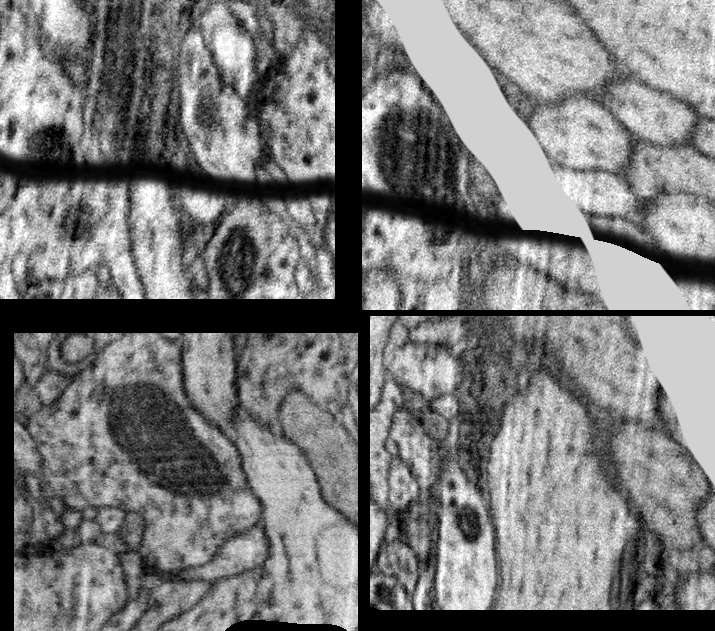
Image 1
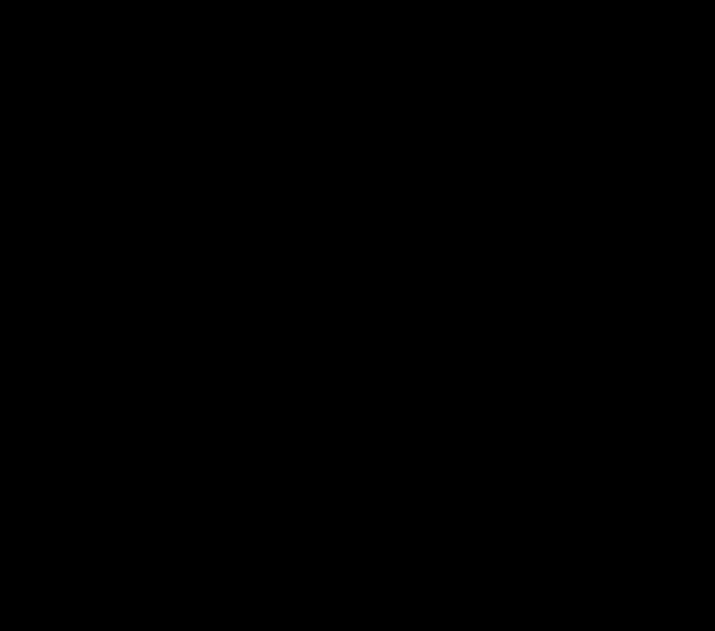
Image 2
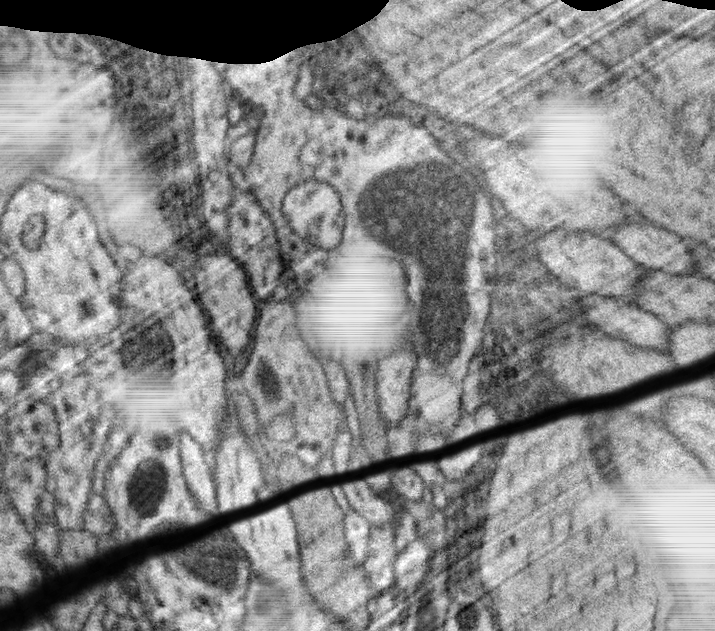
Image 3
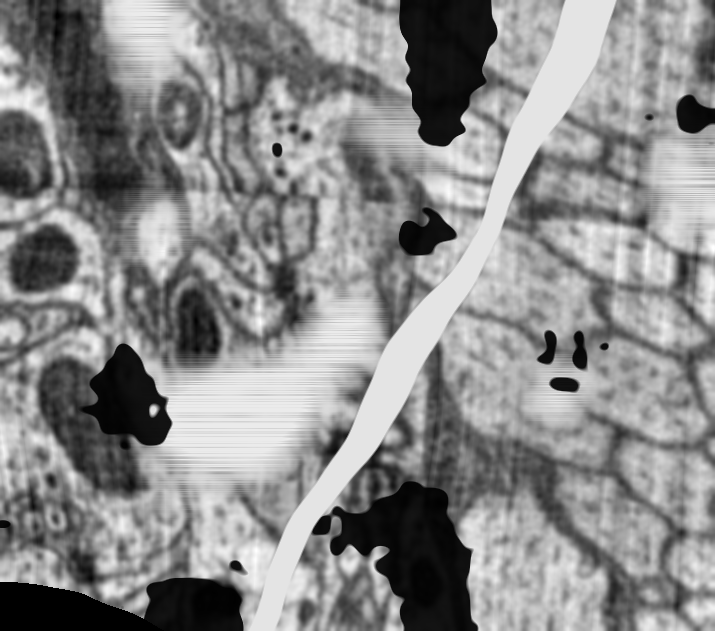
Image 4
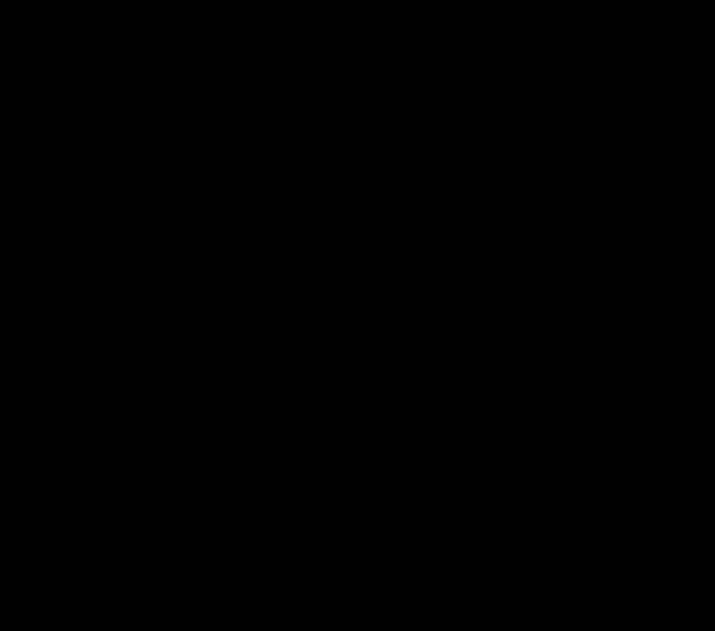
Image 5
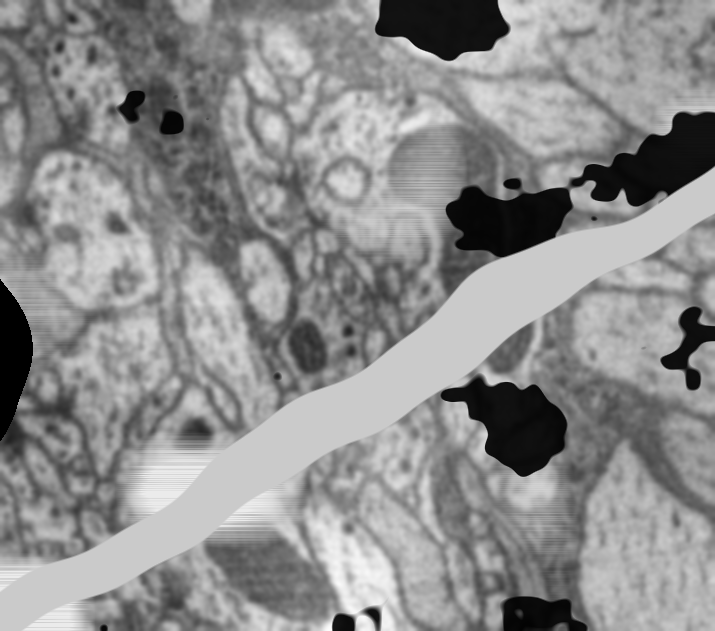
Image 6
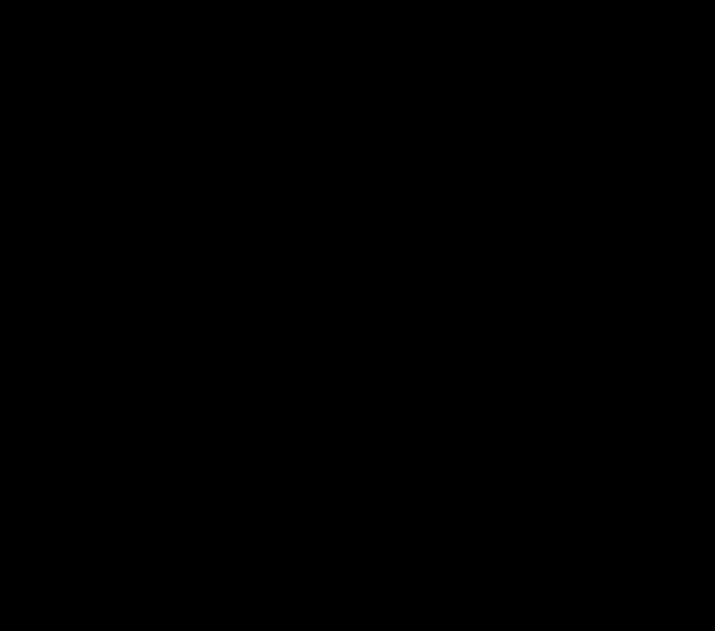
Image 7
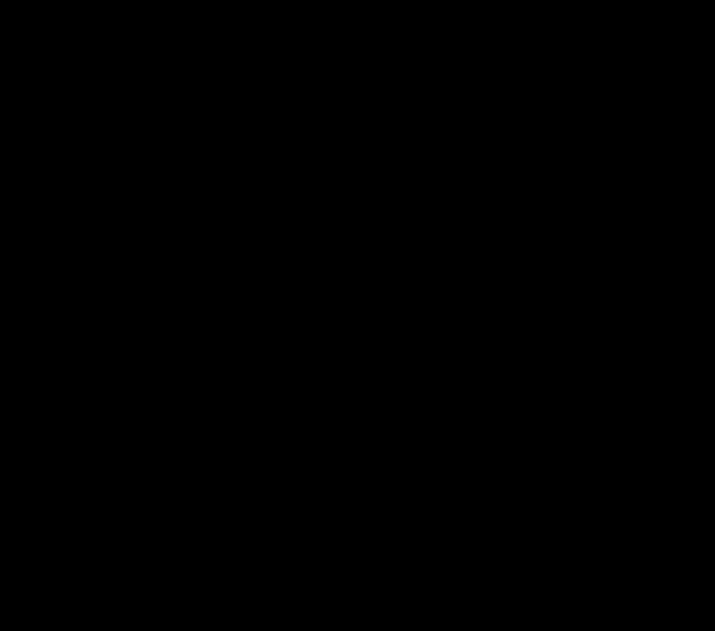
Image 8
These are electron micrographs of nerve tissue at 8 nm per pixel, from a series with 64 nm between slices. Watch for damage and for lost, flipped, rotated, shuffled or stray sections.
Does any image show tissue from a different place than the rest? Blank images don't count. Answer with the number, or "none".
none

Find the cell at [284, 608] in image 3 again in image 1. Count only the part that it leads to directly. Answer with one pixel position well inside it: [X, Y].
[251, 550]

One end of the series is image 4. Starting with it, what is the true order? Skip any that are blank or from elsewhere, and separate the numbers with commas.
4, 1, 6, 3

